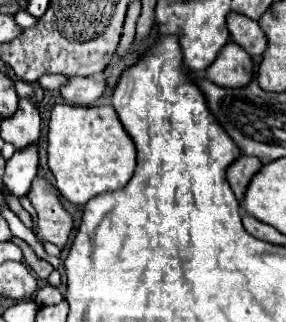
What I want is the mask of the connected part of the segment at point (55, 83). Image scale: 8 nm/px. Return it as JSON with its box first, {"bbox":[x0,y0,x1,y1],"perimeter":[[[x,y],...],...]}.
{"bbox":[38,75,66,89],"perimeter":[[[42,75],[40,79],[38,79],[38,85],[42,87],[42,89],[58,89],[62,83],[66,83],[66,77],[62,77],[62,75]]]}

